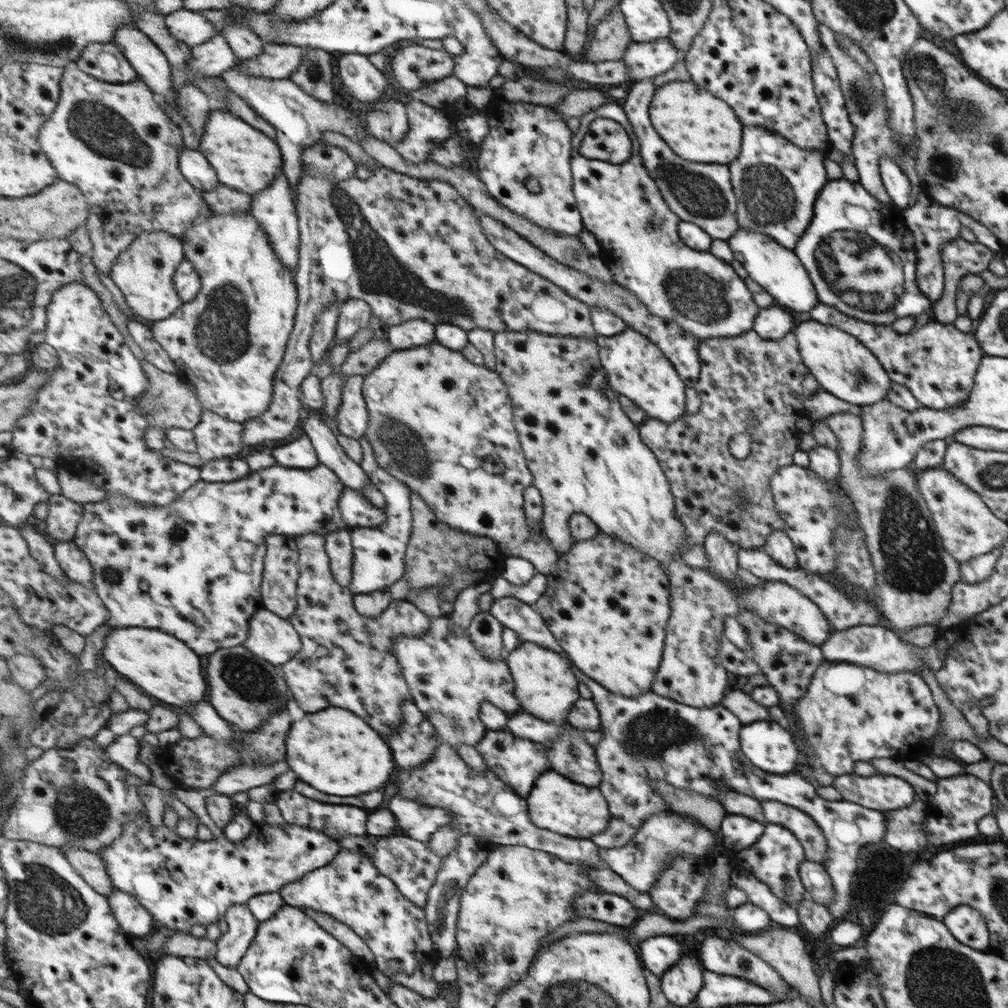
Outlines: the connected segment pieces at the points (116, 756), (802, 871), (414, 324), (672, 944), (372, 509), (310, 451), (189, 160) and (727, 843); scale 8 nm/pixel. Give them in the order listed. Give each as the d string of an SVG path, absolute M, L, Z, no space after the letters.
M131 733L117 737L117 740L109 745L105 751L109 753L111 760L121 764L126 772L139 776L139 779L147 781L147 783L153 780L151 768L147 764L143 764L143 760L139 758L140 740Z
M804 859L798 864L798 875L801 877L805 892L810 894L813 902L829 906L834 901L834 890L831 879L821 863Z
M408 320L397 326L390 326L388 339L394 351L404 351L437 342L437 326L430 321Z
M671 935L652 936L642 940L638 946L639 956L643 956L643 964L647 964L646 969L658 977L673 967L684 954L683 944Z
M346 487L341 498L342 515L349 528L358 526L378 527L386 519L386 512L367 500L362 492Z
M300 434L295 440L271 450L270 453L279 465L287 468L311 469L321 464L311 437L307 434Z
M186 147L180 154L179 168L190 184L201 192L215 191L219 187L215 168L200 150Z
M725 814L720 820L721 843L728 850L748 850L757 842L765 830L762 821L753 820L741 815Z

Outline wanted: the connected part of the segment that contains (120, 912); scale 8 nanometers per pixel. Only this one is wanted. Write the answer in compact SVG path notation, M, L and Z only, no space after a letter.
M115 891L108 896L110 904L118 917L119 924L129 937L149 936L153 930L154 916L134 896L123 891Z

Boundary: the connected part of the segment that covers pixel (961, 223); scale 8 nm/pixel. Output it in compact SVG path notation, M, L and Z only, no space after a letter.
M919 190L919 193L914 194L914 200L912 200L912 203L904 210L903 216L907 228L914 234L915 242L917 242L916 272L918 288L925 293L926 297L929 298L932 303L938 301L941 298L941 294L943 294L944 278L942 275L940 250L943 248L943 244L947 244L949 240L959 238L959 230L961 230L961 228L969 228L971 233L975 236L976 243L987 246L987 248L997 254L1002 254L1002 249L999 248L995 236L993 236L985 226L982 226L970 216L953 208L939 205L939 203L927 197L921 190Z

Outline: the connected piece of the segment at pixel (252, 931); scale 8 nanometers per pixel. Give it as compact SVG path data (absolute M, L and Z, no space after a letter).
M247 903L231 906L226 912L225 920L228 922L229 931L220 936L220 951L214 957L223 966L233 968L239 966L241 959L257 937L257 930L261 928L261 922Z

